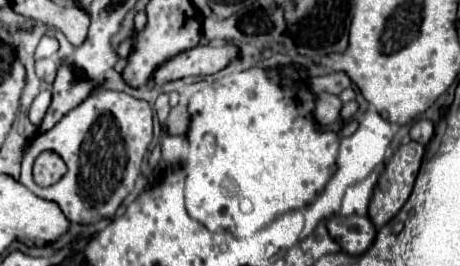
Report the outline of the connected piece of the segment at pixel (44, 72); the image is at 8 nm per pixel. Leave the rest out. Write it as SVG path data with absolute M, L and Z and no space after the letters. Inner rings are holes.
M40 59L40 61L36 61L36 75L42 79L42 81L46 81L48 85L52 85L52 81L54 81L54 77L56 77L56 63L52 61L52 59Z

